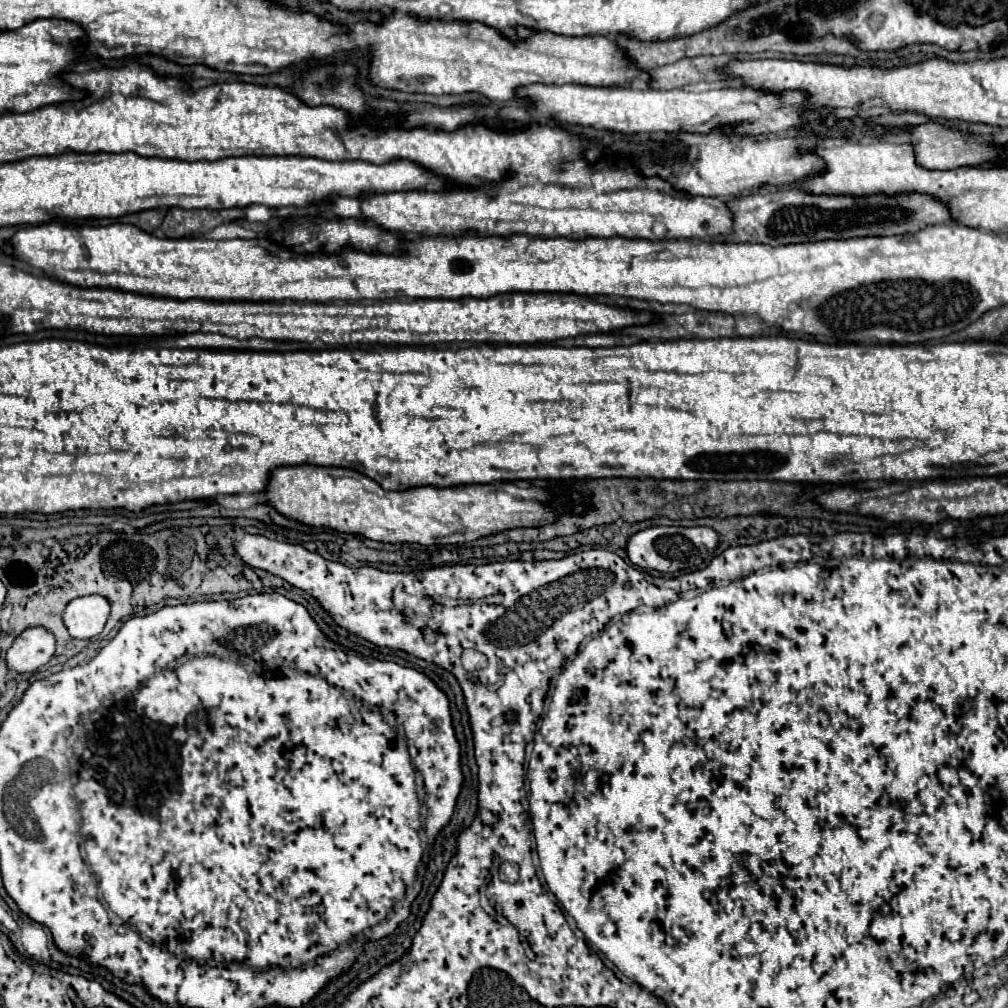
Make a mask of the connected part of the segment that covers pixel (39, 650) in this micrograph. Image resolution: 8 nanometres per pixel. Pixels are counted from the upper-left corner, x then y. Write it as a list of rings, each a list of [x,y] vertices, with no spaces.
[[[29,628],[23,634],[19,634],[11,648],[7,650],[7,668],[17,674],[33,674],[41,666],[45,666],[51,656],[55,654],[55,642],[53,634],[47,630]]]

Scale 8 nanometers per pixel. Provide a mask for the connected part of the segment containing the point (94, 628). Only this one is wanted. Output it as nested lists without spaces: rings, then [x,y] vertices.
[[[83,596],[67,604],[63,612],[63,624],[69,636],[79,640],[89,640],[101,634],[109,618],[109,602],[101,596]]]

